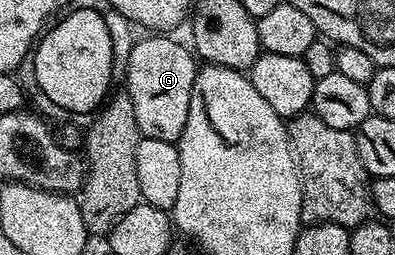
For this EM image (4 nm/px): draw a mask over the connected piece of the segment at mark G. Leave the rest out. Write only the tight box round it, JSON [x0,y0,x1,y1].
[125,36,199,143]

